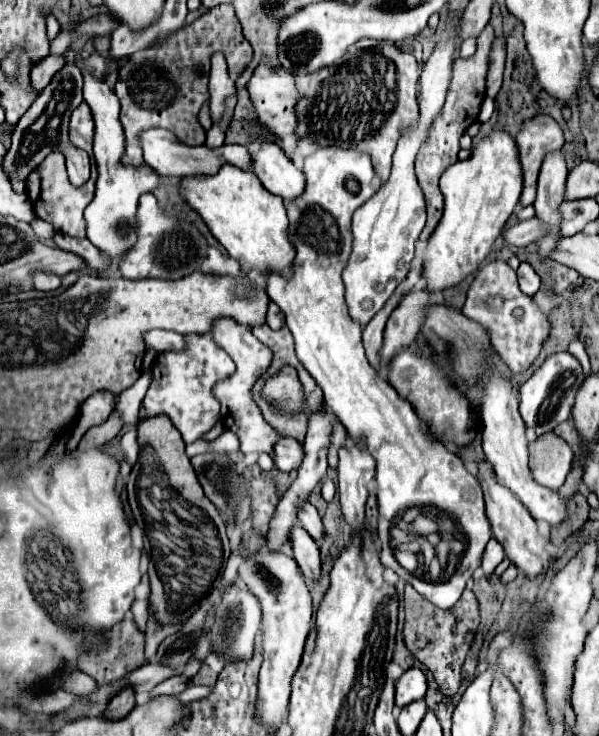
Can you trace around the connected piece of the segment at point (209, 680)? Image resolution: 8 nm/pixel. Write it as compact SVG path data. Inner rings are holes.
M203 663L203 667L199 669L199 673L197 673L191 681L193 681L193 683L197 683L197 685L213 687L213 685L215 685L215 681L217 681L217 673L213 673L213 671L211 671L211 667Z

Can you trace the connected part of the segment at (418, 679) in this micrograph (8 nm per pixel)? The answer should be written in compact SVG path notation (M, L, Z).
M407 669L395 683L395 705L405 707L417 699L423 699L427 691L427 679L421 669Z

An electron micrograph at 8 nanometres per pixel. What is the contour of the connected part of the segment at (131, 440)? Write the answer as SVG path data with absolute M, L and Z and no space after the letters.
M125 433L121 437L121 451L129 465L135 465L139 458L139 445L137 445L137 433Z

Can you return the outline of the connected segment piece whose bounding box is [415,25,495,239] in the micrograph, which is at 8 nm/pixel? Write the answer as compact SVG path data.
M487 25L481 35L477 37L477 53L469 59L457 59L453 63L453 81L449 85L449 93L447 93L447 101L441 109L441 113L437 115L437 121L433 121L433 129L429 129L429 137L425 139L425 145L421 145L421 153L417 155L415 161L415 173L417 173L417 181L419 187L423 189L425 201L427 201L427 225L421 233L421 239L429 239L431 233L435 231L437 223L441 221L443 215L443 193L439 191L439 177L441 173L459 161L457 153L459 153L459 137L465 133L465 129L477 121L479 115L479 107L485 99L485 79L487 79L487 71L489 71L489 53L491 53L491 45L493 45L493 27Z

